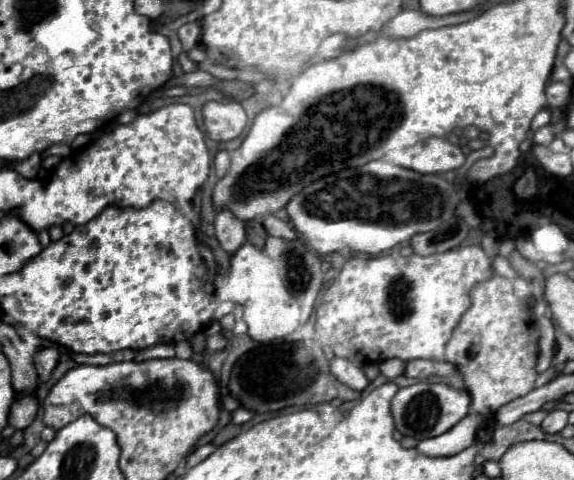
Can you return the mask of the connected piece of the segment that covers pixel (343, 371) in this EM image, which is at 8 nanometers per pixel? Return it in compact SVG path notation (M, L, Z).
M334 357L330 361L330 371L338 381L342 381L344 385L348 385L348 387L352 387L356 391L364 391L368 387L368 379L366 379L364 371L358 365L354 365L352 361L348 361L348 359Z

